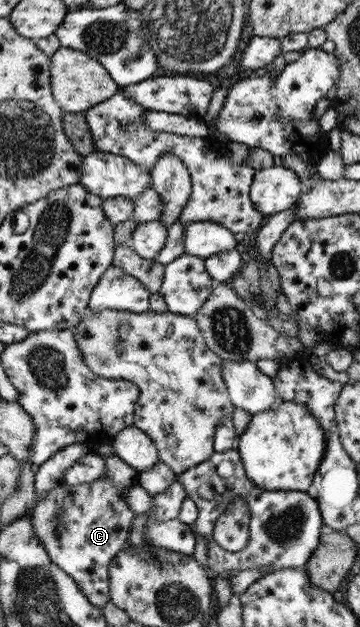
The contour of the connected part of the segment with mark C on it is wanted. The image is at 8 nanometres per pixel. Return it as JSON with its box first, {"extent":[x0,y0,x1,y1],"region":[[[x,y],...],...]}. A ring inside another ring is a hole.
{"extent":[32,454,140,608],"region":[[[106,454],[104,458],[107,461],[108,471],[104,474],[104,478],[100,478],[100,481],[75,486],[60,483],[56,489],[48,490],[48,494],[33,507],[35,517],[32,517],[35,535],[44,543],[51,559],[72,576],[72,579],[83,590],[84,595],[87,595],[87,598],[99,608],[104,607],[111,600],[110,566],[116,555],[128,551],[128,542],[136,513],[132,511],[127,502],[124,491],[138,483],[140,473],[131,464],[124,463],[124,460],[117,455]]]}

